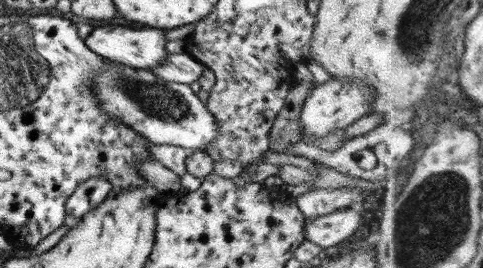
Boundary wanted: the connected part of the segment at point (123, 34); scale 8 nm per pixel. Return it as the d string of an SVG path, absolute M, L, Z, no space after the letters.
M96 26L92 27L92 32L84 39L83 44L90 51L96 53L98 56L114 61L127 67L134 67L136 69L149 70L156 68L161 62L165 61L167 57L164 45L165 30L144 28L144 30L134 30L134 28L122 28L122 26Z

